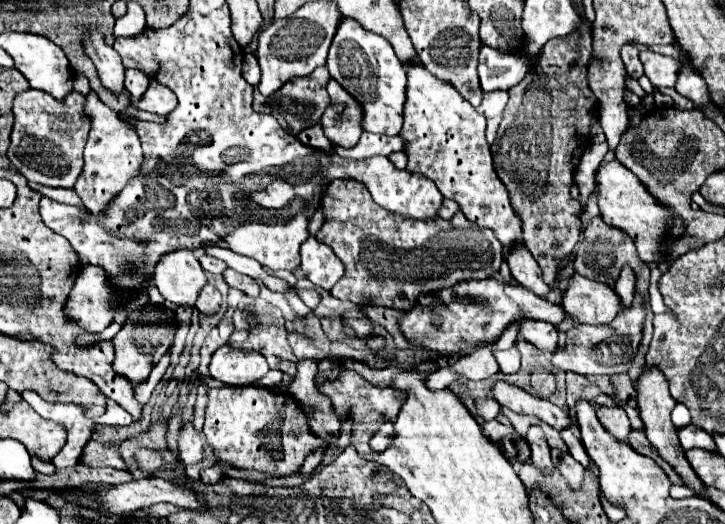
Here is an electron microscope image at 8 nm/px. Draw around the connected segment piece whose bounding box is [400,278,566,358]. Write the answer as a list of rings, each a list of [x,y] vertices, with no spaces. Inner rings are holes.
[[[484,278],[462,282],[436,294],[424,294],[416,308],[400,318],[400,326],[406,338],[426,344],[430,352],[440,352],[446,358],[460,358],[466,354],[464,348],[498,340],[506,324],[514,322],[518,316],[540,318],[550,324],[562,324],[566,320],[566,314],[558,304],[538,298],[526,288],[510,286],[494,278]]]

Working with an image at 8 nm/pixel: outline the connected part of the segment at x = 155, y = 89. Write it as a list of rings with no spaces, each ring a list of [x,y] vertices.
[[[150,80],[148,90],[144,92],[144,96],[140,98],[140,102],[136,106],[140,110],[152,112],[152,114],[170,114],[178,106],[178,100],[170,88],[162,86],[160,82]]]

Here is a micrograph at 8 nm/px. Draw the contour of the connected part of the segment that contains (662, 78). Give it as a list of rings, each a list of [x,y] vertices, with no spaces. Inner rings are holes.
[[[642,50],[640,62],[644,64],[644,74],[654,88],[672,88],[676,82],[676,70],[680,70],[680,66],[684,64],[684,60],[662,56],[652,50]]]

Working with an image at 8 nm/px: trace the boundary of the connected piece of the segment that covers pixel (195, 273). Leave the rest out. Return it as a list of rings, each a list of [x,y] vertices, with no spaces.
[[[180,248],[160,256],[152,280],[166,302],[174,306],[194,306],[200,288],[206,284],[206,272],[192,250]]]

